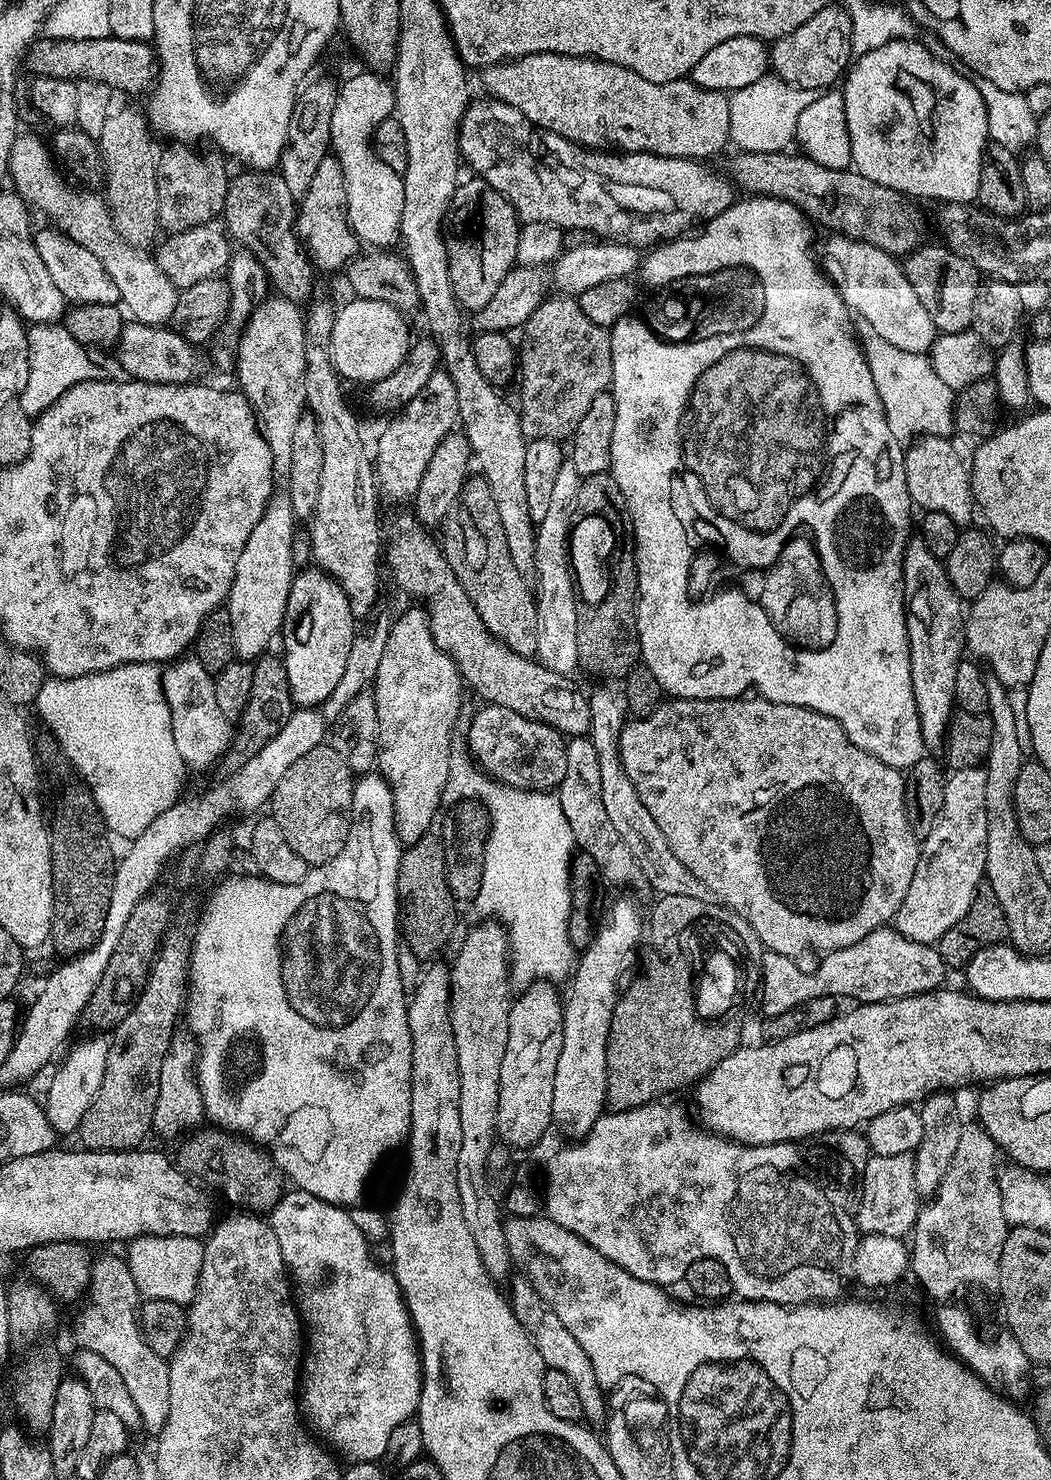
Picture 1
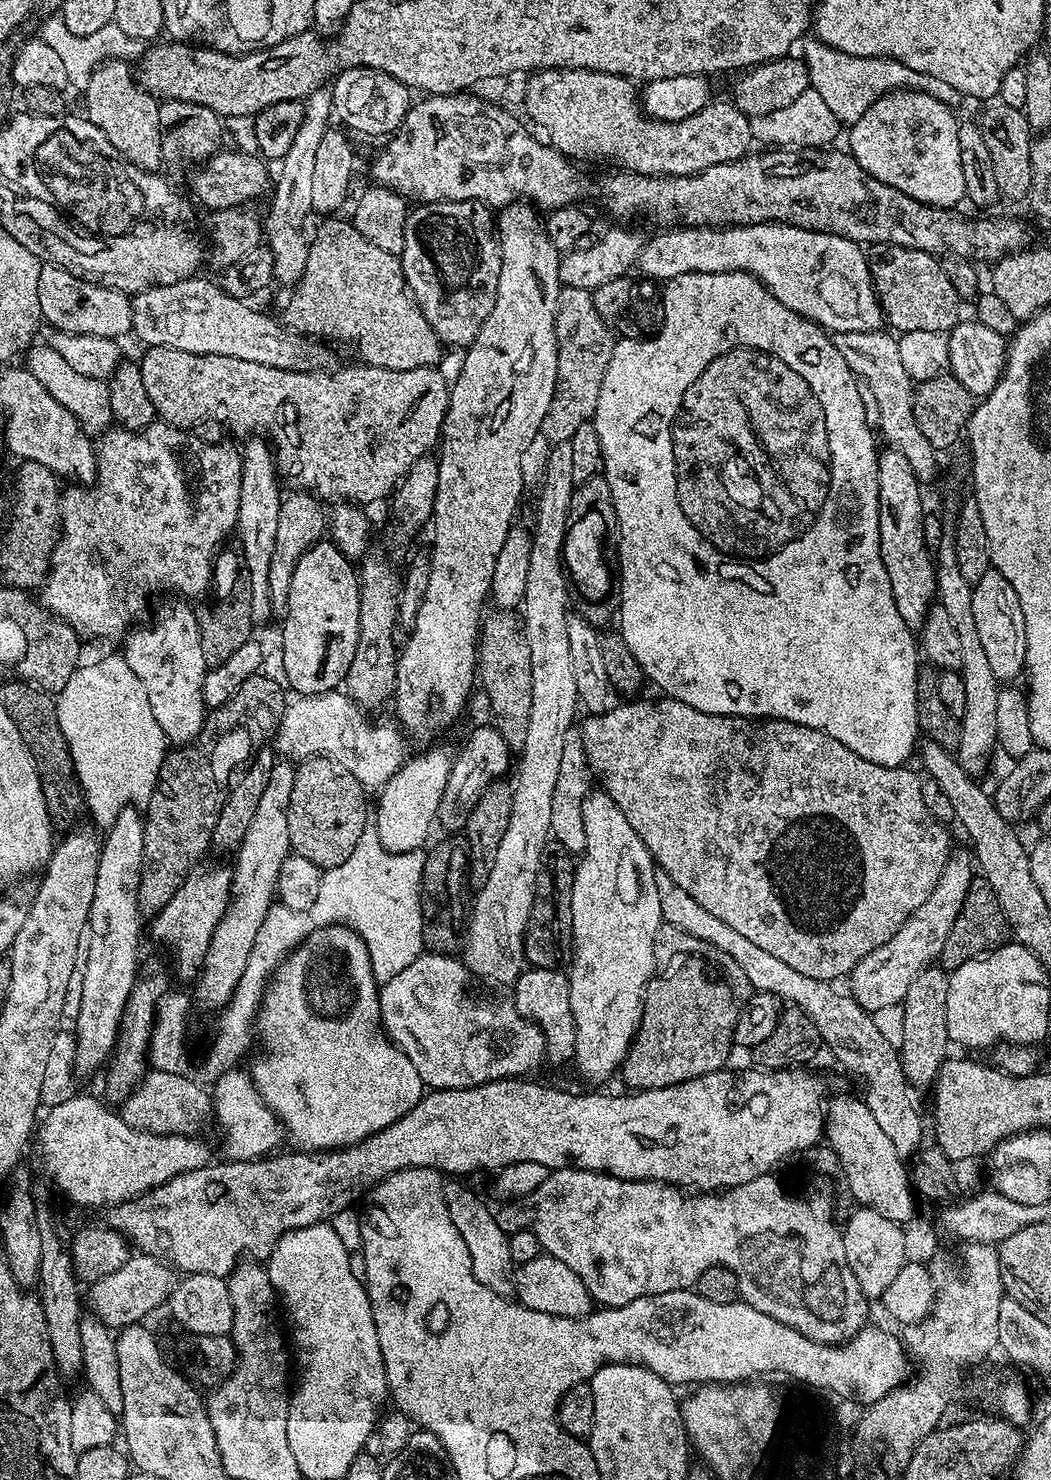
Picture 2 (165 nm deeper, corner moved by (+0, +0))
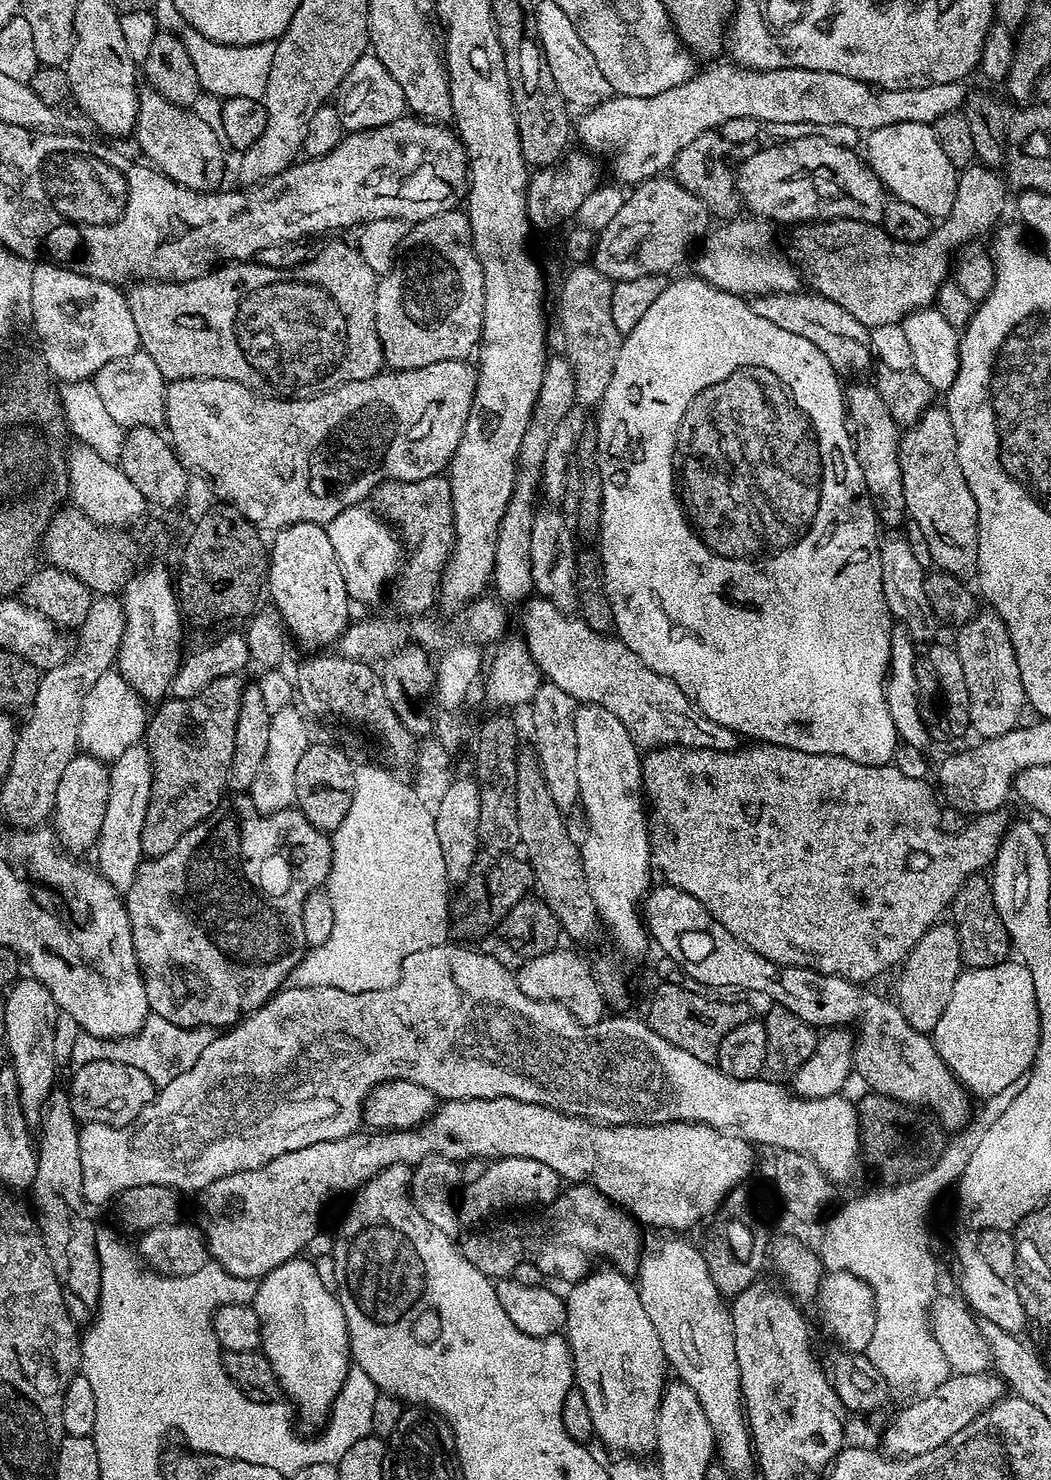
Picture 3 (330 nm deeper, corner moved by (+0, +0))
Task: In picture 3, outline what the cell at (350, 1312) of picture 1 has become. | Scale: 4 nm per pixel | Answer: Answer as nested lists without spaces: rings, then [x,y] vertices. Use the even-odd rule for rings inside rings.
[[[308,1258],[287,1260],[260,1277],[250,1306],[258,1314],[260,1348],[276,1375],[279,1391],[289,1396],[299,1419],[301,1416],[319,1425],[331,1413],[332,1403],[346,1382],[350,1353],[340,1299],[329,1285],[324,1285],[311,1263],[315,1264]]]

